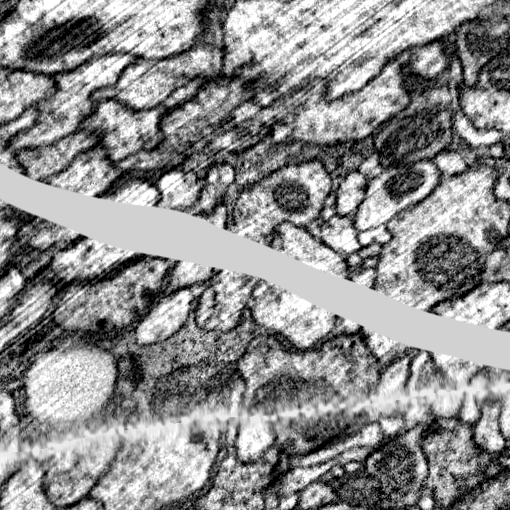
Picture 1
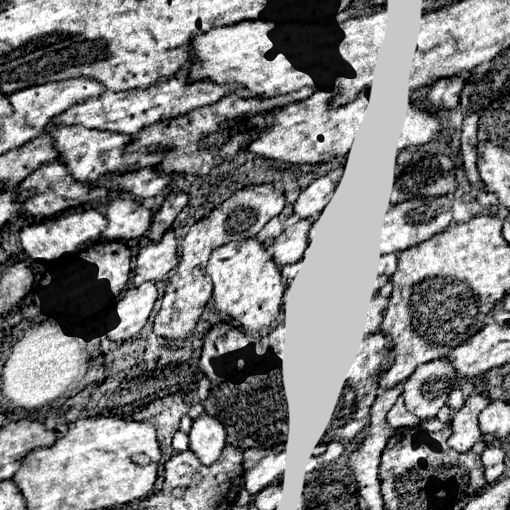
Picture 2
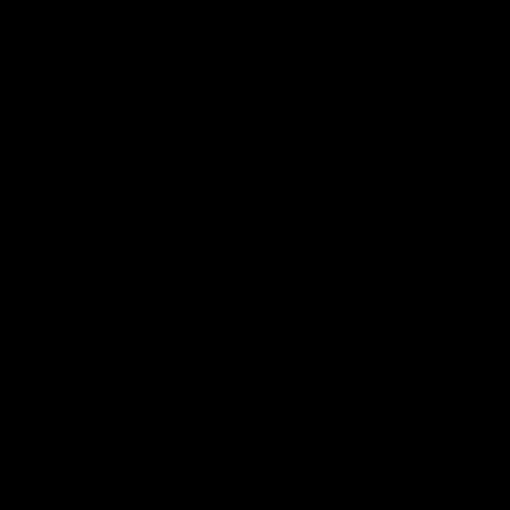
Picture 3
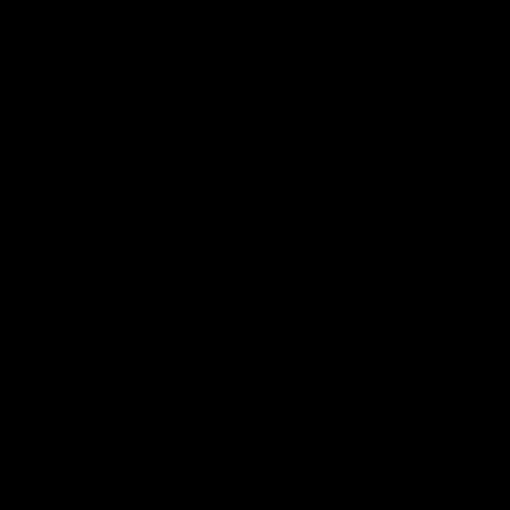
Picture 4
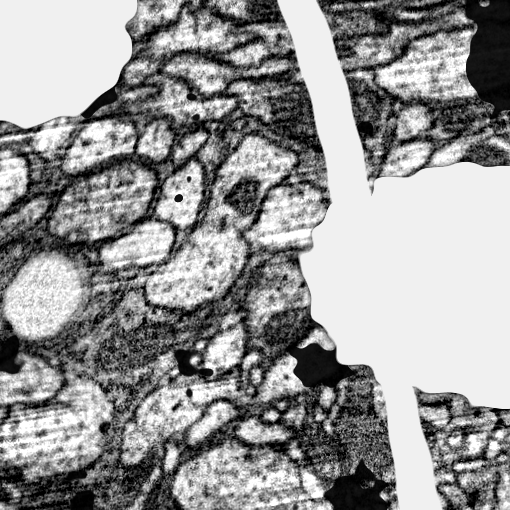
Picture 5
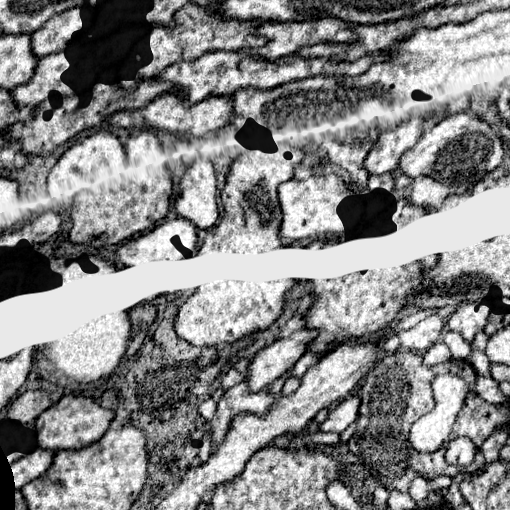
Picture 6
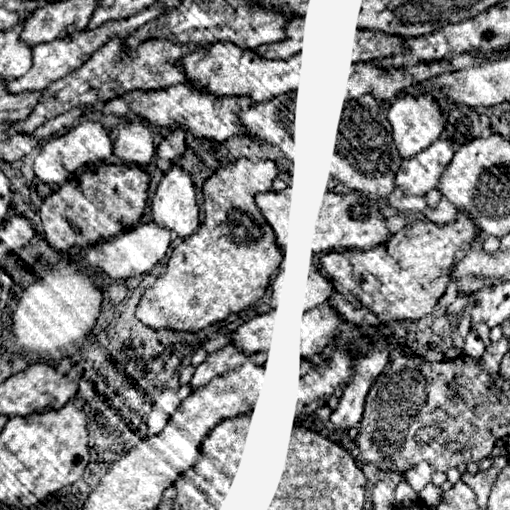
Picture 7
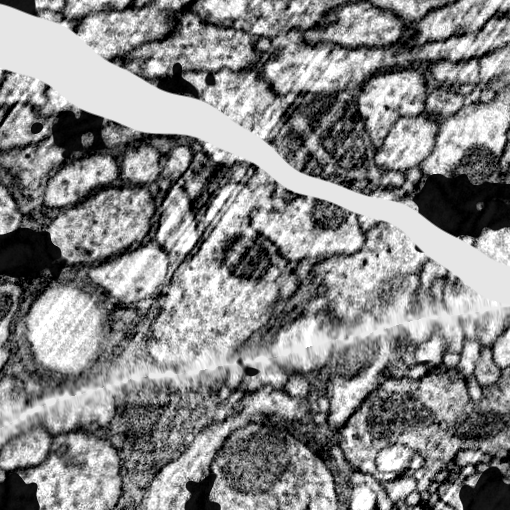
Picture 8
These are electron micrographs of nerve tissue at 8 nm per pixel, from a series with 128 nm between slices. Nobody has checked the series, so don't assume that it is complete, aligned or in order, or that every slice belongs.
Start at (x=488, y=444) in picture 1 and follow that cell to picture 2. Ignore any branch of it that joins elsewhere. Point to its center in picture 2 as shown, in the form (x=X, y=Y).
(x=465, y=435)

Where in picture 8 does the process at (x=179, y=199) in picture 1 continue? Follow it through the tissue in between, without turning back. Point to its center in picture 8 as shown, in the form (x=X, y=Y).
(x=140, y=164)

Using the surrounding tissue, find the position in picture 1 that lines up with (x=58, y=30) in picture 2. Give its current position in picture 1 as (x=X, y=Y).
(x=110, y=0)

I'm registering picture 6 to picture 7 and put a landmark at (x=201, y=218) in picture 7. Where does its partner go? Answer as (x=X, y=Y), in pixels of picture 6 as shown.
(x=224, y=207)

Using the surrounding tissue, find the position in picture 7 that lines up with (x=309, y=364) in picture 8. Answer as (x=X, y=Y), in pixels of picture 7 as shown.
(x=322, y=351)

